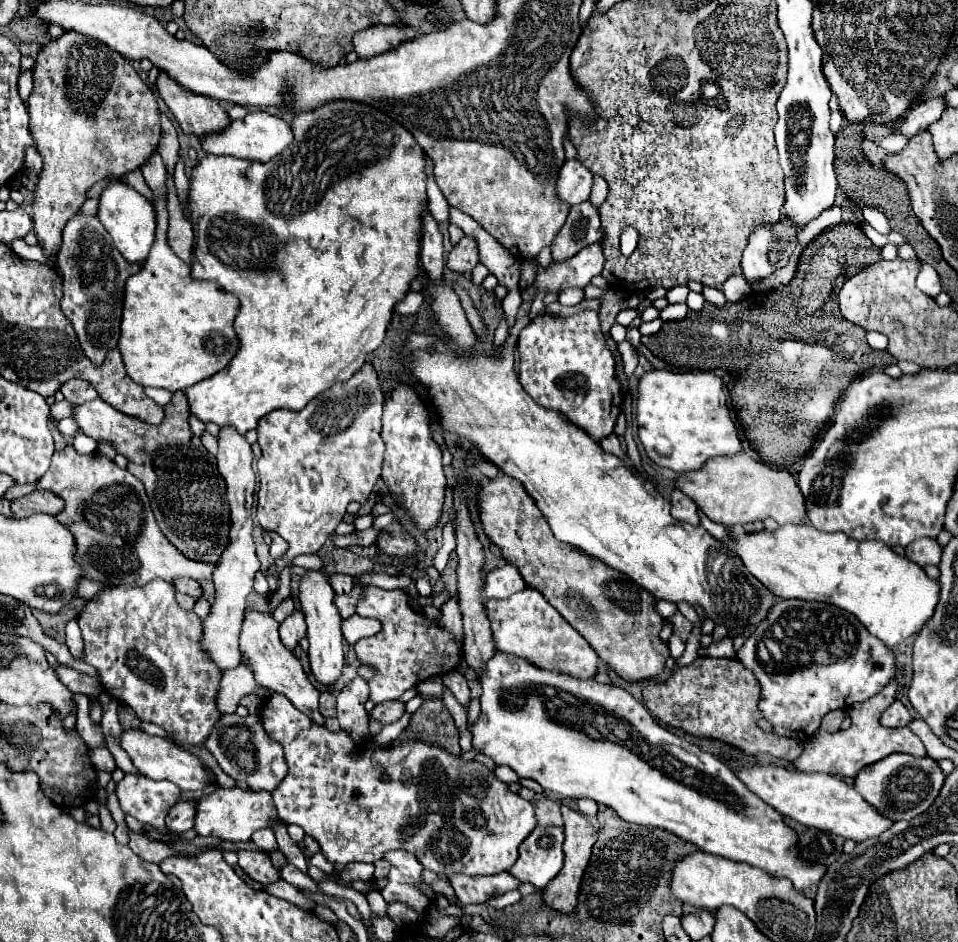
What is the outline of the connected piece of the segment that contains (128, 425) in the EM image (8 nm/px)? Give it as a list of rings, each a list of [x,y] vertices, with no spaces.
[[[184,392],[172,394],[172,400],[164,406],[164,422],[158,426],[126,416],[100,398],[74,406],[74,420],[80,432],[96,442],[110,442],[118,454],[126,456],[128,470],[144,484],[156,522],[168,542],[184,552],[186,558],[216,564],[228,544],[230,510],[226,486],[224,478],[212,472],[216,464],[208,462],[208,452],[200,438],[190,432],[188,416]]]

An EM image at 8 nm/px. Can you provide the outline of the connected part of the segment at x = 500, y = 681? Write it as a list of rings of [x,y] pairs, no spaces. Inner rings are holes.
[[[496,652],[490,662],[486,662],[486,672],[482,674],[482,696],[480,696],[480,716],[474,724],[466,724],[468,732],[472,734],[472,746],[494,760],[496,766],[510,766],[520,778],[532,778],[536,780],[544,790],[550,790],[550,792],[558,792],[566,798],[590,798],[598,804],[604,804],[604,806],[610,806],[618,812],[620,818],[624,818],[626,822],[632,822],[632,824],[640,824],[640,826],[656,826],[656,828],[664,828],[680,838],[684,838],[686,842],[692,842],[696,844],[700,850],[704,852],[710,852],[710,854],[716,854],[716,856],[724,856],[724,858],[730,858],[730,860],[736,860],[736,862],[746,862],[746,864],[752,864],[752,866],[758,866],[766,872],[770,872],[772,876],[778,876],[778,878],[790,878],[792,884],[796,886],[796,890],[806,890],[810,884],[818,884],[824,876],[824,866],[812,866],[808,862],[804,862],[798,852],[796,852],[796,834],[792,828],[788,828],[784,822],[782,822],[782,816],[768,804],[764,804],[756,794],[752,794],[744,782],[738,780],[738,776],[722,762],[718,760],[716,756],[700,750],[698,746],[682,740],[680,736],[676,736],[674,732],[670,730],[664,730],[654,718],[652,714],[648,712],[648,708],[644,704],[640,704],[632,694],[628,694],[626,690],[618,688],[618,686],[604,686],[596,680],[578,680],[578,678],[570,678],[566,674],[558,674],[558,672],[548,672],[548,670],[542,670],[538,666],[532,666],[528,664],[526,660],[522,658],[516,658],[516,656],[510,656],[510,654],[502,654],[502,652]]]

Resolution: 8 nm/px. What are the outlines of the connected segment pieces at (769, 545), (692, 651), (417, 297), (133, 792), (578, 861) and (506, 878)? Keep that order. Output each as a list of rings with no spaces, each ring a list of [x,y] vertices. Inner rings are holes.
[[[700,512],[700,524],[712,538],[732,544],[744,566],[776,596],[834,604],[854,614],[870,634],[888,646],[918,634],[938,604],[940,586],[920,566],[898,556],[884,542],[856,542],[840,532],[820,532],[810,524],[788,524],[776,530],[734,534]]]
[[[696,626],[696,628],[692,630],[692,634],[690,634],[688,642],[686,642],[686,650],[684,650],[682,658],[678,658],[678,660],[676,660],[674,672],[676,672],[680,666],[688,666],[688,664],[698,656],[698,640],[700,640],[700,628]]]
[[[408,292],[406,298],[396,306],[396,312],[398,314],[404,314],[404,316],[410,316],[410,314],[416,314],[416,310],[420,308],[422,304],[422,294],[420,292]]]
[[[126,774],[116,784],[116,796],[124,814],[130,814],[166,834],[164,818],[172,804],[178,802],[180,790],[172,782],[156,782],[146,776]]]
[[[562,806],[562,816],[564,816],[564,832],[566,832],[564,866],[562,866],[560,874],[552,882],[548,882],[548,886],[542,888],[542,894],[544,894],[544,902],[548,902],[548,906],[552,906],[552,910],[570,914],[572,910],[576,910],[576,898],[580,892],[580,882],[582,882],[584,870],[588,866],[592,846],[596,842],[596,830],[592,828],[592,824],[588,822],[586,816],[582,816],[580,812],[568,808],[568,806]]]
[[[500,872],[494,876],[478,876],[478,878],[454,874],[450,876],[450,884],[456,892],[456,898],[462,904],[484,904],[490,898],[498,898],[510,890],[516,890],[520,880],[512,878],[512,874],[508,872]]]

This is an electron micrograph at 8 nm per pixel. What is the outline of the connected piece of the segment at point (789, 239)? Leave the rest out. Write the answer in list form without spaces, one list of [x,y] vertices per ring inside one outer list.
[[[788,218],[776,224],[754,226],[748,238],[748,244],[742,254],[742,270],[748,282],[766,278],[772,270],[788,264],[792,250],[796,248],[796,238],[800,230],[788,226]]]

